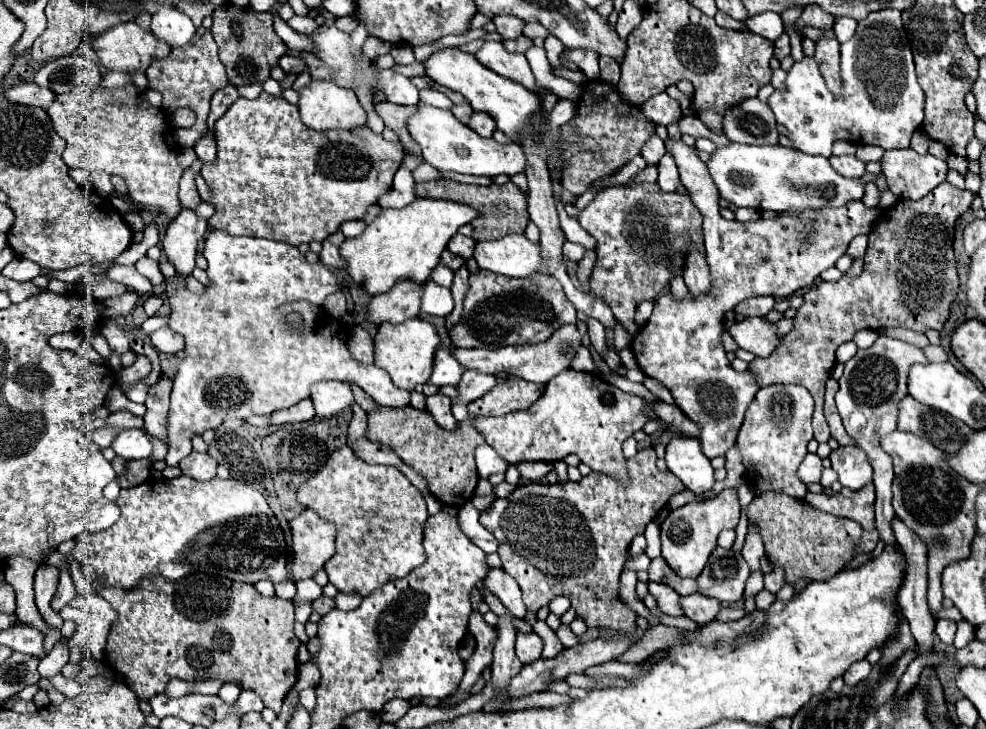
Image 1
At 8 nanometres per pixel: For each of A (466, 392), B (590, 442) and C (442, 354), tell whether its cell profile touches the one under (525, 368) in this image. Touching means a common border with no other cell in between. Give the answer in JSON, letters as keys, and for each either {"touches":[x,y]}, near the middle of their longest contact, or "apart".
{"A":{"touches":[481,371]},"B":{"touches":[557,374]},"C":{"touches":[457,360]}}

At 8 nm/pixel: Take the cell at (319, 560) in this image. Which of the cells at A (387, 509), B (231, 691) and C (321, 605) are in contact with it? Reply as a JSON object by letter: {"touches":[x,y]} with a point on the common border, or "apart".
{"A":{"touches":[331,525]},"B":"apart","C":"apart"}

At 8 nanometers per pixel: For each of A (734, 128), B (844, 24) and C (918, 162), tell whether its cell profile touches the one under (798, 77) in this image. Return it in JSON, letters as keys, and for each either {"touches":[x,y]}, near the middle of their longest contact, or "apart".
{"A":{"touches":[772,112]},"B":{"touches":[852,35]},"C":{"touches":[897,148]}}

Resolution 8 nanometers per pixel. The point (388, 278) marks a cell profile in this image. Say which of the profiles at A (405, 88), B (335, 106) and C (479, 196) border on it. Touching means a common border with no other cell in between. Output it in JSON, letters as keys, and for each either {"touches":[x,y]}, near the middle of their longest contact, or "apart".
{"A":"apart","B":"apart","C":{"touches":[456,202]}}

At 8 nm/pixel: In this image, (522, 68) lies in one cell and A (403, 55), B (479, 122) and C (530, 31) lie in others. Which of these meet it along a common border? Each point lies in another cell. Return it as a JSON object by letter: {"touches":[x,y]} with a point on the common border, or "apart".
{"A":"apart","B":"apart","C":"apart"}

